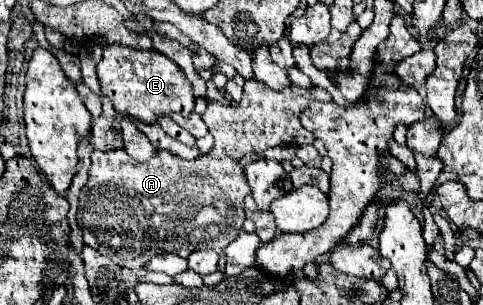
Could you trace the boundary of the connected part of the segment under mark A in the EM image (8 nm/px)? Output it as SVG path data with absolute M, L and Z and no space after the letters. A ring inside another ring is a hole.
M249 79L245 81L237 109L209 101L203 121L215 145L197 161L181 161L181 177L177 177L177 155L165 149L157 149L147 163L137 163L123 149L93 151L89 181L81 189L77 211L85 245L95 247L115 265L129 269L143 267L163 251L181 257L199 249L223 251L241 231L245 221L243 199L251 193L239 159L259 149L307 143L307 129L299 123L299 113L311 99L331 101L331 95L323 87L287 87L273 91Z

